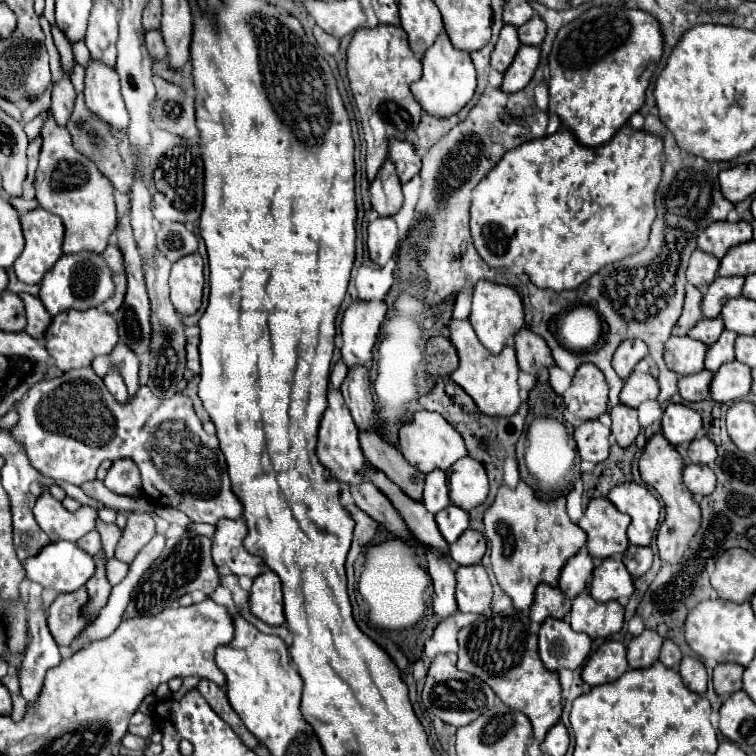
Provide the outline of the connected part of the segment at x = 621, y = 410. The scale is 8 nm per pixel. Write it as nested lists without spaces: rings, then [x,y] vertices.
[[[618,404],[610,410],[610,418],[612,418],[612,436],[614,436],[616,444],[622,448],[630,446],[640,432],[640,422],[638,422],[636,410],[630,406]]]

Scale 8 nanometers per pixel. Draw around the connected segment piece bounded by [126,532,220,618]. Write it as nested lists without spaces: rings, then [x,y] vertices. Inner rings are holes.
[[[190,532],[168,538],[166,548],[162,550],[162,556],[146,570],[142,580],[136,584],[130,604],[126,608],[126,618],[154,616],[154,614],[162,612],[166,608],[166,604],[174,602],[174,598],[180,598],[194,590],[202,590],[206,596],[212,596],[216,586],[220,584],[220,578],[216,574],[216,566],[212,562],[210,548],[212,548],[210,538],[190,534]]]

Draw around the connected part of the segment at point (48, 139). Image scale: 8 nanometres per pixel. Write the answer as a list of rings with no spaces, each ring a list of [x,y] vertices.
[[[52,112],[48,120],[44,122],[42,130],[42,148],[40,148],[40,158],[38,158],[38,170],[36,170],[36,200],[38,204],[60,216],[66,228],[64,236],[64,254],[74,254],[74,252],[98,252],[102,254],[110,234],[116,228],[116,208],[114,208],[114,186],[86,156],[82,156],[74,144],[72,136],[64,126],[58,126],[52,118]]]

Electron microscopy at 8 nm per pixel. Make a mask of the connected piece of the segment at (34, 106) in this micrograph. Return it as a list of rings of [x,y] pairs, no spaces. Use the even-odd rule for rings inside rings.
[[[51,84],[50,87],[41,96],[37,97],[34,101],[29,103],[27,109],[23,112],[23,118],[21,120],[23,125],[26,125],[41,112],[50,108],[52,88],[53,84]]]

